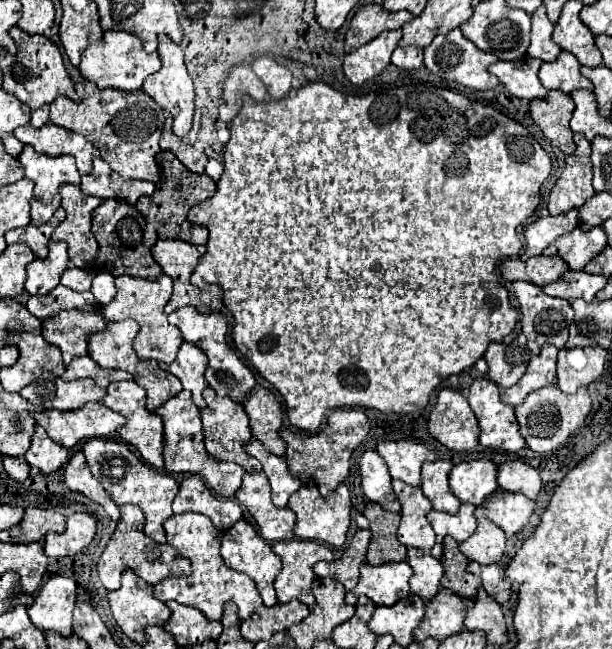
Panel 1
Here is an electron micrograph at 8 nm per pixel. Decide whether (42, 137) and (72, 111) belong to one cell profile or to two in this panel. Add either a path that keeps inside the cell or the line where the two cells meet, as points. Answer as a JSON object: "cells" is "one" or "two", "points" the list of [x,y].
{"cells":"two","points":[[50,123],[67,128],[71,132],[82,134],[99,150],[100,157]]}

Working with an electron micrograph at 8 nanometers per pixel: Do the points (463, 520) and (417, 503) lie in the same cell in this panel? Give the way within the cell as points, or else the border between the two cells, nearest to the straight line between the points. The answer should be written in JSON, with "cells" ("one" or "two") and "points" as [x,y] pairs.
{"cells":"two","points":[[431,551],[436,542],[436,534],[433,532],[426,515],[432,509]]}

